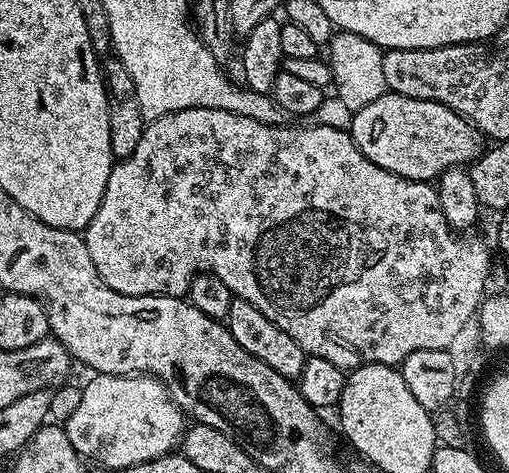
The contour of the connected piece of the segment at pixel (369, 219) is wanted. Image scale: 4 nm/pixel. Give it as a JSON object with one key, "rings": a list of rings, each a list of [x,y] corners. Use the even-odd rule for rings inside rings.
{"rings":[[[210,108],[179,110],[175,114],[163,114],[163,118],[148,121],[143,130],[143,138],[139,138],[139,146],[135,146],[135,150],[131,150],[129,156],[122,156],[114,163],[111,178],[107,178],[107,190],[103,194],[103,202],[99,202],[99,210],[95,210],[95,218],[91,218],[91,222],[83,229],[87,254],[91,254],[91,262],[95,262],[95,270],[99,270],[99,278],[103,278],[103,282],[107,282],[107,286],[111,286],[111,290],[119,290],[119,294],[127,294],[128,296],[180,296],[185,298],[189,295],[191,278],[195,278],[198,272],[208,272],[210,276],[223,278],[227,290],[231,290],[236,299],[251,302],[251,306],[255,306],[255,310],[267,314],[267,318],[271,318],[271,322],[275,322],[275,326],[279,326],[279,330],[291,334],[291,338],[295,338],[295,342],[299,342],[299,346],[303,346],[303,350],[309,356],[327,358],[327,362],[335,362],[335,366],[346,370],[366,366],[400,366],[407,358],[407,354],[411,354],[415,350],[439,350],[440,348],[448,350],[451,342],[454,341],[455,334],[462,329],[465,322],[474,319],[481,307],[481,301],[486,299],[487,291],[485,292],[485,287],[489,284],[488,246],[479,237],[469,236],[473,234],[458,234],[451,227],[447,222],[447,218],[443,218],[443,210],[439,206],[437,189],[432,183],[411,181],[375,165],[360,152],[359,146],[356,145],[350,133],[344,127],[341,129],[332,128],[329,124],[309,124],[306,128],[288,128],[285,124],[273,123],[247,118],[243,114],[231,114],[227,110],[211,110]]]}

